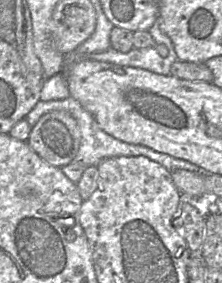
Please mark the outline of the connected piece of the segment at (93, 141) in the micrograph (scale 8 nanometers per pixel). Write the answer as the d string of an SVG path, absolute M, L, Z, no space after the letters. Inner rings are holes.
M71 96L65 99L61 99L61 100L50 100L50 101L39 100L36 103L36 105L33 107L33 109L26 115L25 119L33 127L42 115L49 113L51 111L55 111L55 110L65 110L69 112L72 115L72 117L76 120L78 127L80 129L80 133L81 133L81 141L80 141L80 146L79 146L77 155L69 164L61 167L63 173L73 183L78 183L78 181L80 180L86 168L90 166L97 167L97 165L103 159L111 158L111 157L118 157L118 156L142 155L142 156L145 156L161 164L166 169L168 169L170 172L177 170L177 169L184 169L184 170L189 170L189 171L194 171L194 172L201 171L197 165L190 163L187 160L175 158L166 153L155 151L152 148L149 148L144 145L130 144L130 143L114 138L113 136L103 131L98 125L94 116L89 111L84 109L83 106L79 103L79 101L77 101Z

